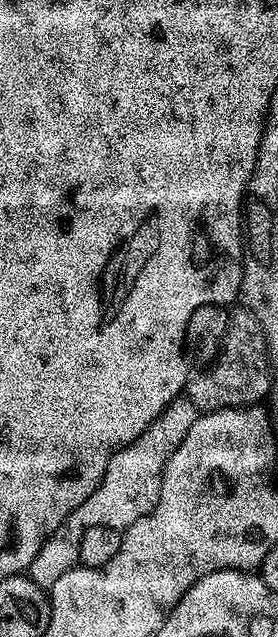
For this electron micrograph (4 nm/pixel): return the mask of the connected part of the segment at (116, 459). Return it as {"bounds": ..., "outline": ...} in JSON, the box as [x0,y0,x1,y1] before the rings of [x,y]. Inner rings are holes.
{"bounds":[27,397,198,588],"outline":[[[189,397],[176,398],[138,438],[113,453],[107,464],[107,472],[103,472],[103,480],[99,480],[99,488],[95,488],[95,492],[91,492],[91,496],[87,496],[87,500],[83,500],[83,504],[79,504],[79,508],[75,508],[75,512],[71,512],[67,520],[59,524],[59,528],[55,528],[43,548],[39,548],[39,556],[31,560],[27,576],[34,584],[52,588],[63,572],[80,563],[80,541],[87,528],[105,525],[123,532],[135,524],[135,520],[143,520],[143,516],[153,513],[159,500],[161,477],[167,460],[175,448],[183,444],[183,436],[187,436],[191,424],[195,424],[198,413],[197,405]]]}

